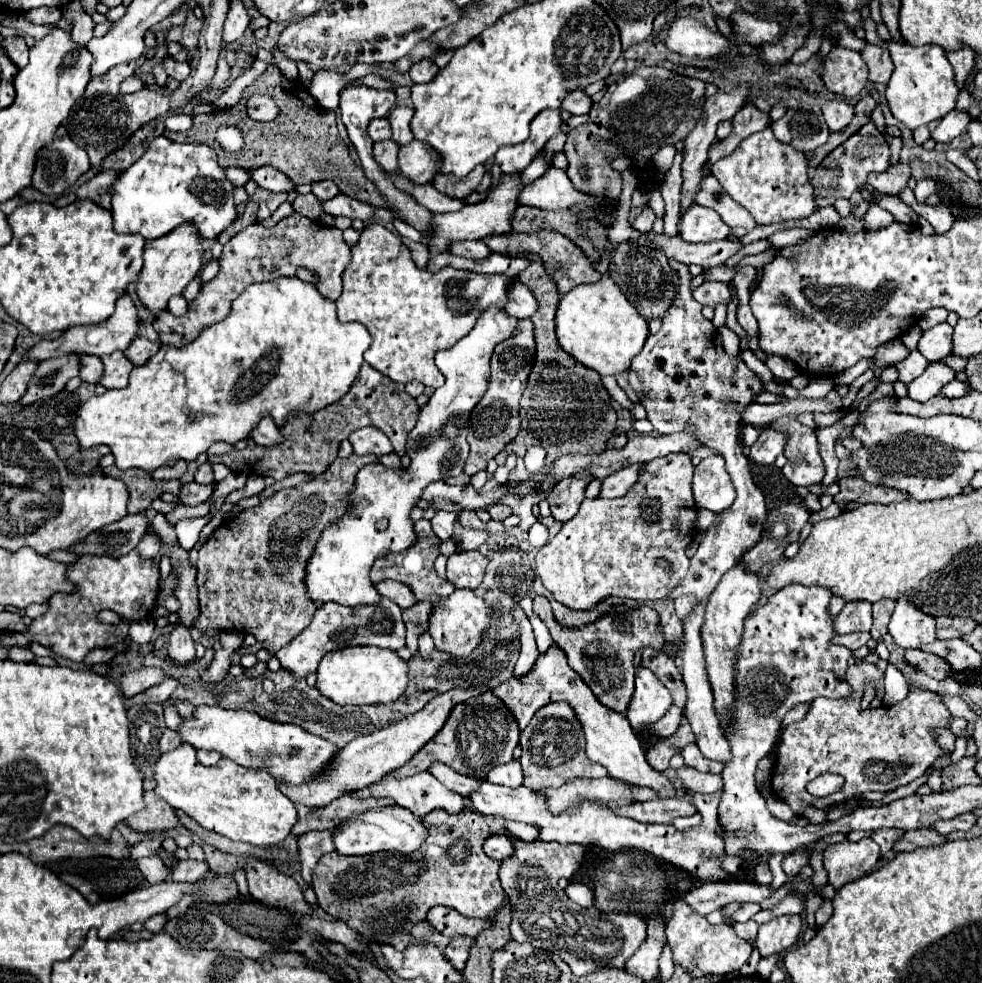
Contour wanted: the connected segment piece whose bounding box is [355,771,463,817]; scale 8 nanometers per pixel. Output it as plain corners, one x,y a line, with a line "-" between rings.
429,771
405,779
387,777
381,783
357,791
355,797
389,797
417,817
433,809
445,809
449,815
459,815
463,811
463,797
443,787

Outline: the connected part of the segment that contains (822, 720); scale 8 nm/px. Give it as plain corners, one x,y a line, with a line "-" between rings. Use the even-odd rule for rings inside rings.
861,661
853,667
849,667
847,681
853,687
853,693
849,697
843,697
843,699
819,697
811,703
811,709
809,709
809,713
803,721
791,723
781,731
781,741
779,741
779,747
777,747
777,763
775,763
775,769
773,769
771,787
773,787
773,793
779,799
783,799
797,817
803,813
801,809
805,809
809,805
823,809
823,807
835,803
837,799
845,801
845,799
849,799
853,795
861,795
865,791
893,791
901,785
907,785
913,779
921,777
927,771
927,767
931,767
933,761
941,755
941,747
937,747
931,729
939,727
939,725
949,725
949,719
947,719
949,711
939,701
939,697
935,693
923,689
921,685
911,683
909,685
911,691
909,691
909,695
903,703
893,705
893,707
879,707
879,709
863,707
865,681
871,679
873,685
875,685
879,677
881,677
881,671
873,663
-
821,773
837,773
837,775
845,777
845,785
841,789
841,793
845,797
835,799
835,795
831,795
831,797
825,797
825,799
817,799
817,797
809,795
807,789
805,789
807,783

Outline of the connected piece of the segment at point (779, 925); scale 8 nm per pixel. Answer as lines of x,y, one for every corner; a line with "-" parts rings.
785,915
759,927
755,947
759,949
761,957
777,955
783,953
787,947
791,947
799,939
799,933
801,933
801,917

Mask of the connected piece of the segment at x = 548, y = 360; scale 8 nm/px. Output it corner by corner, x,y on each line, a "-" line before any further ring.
527,253
527,255
511,255
511,257
525,257
531,261
531,265
523,273
519,273
519,279
531,289
531,293
539,301
539,309
531,317
535,323
537,357
529,373
527,389
521,397
521,433
513,443
509,443
495,457
495,461
503,465
509,455
515,455
517,467
511,473
511,481
521,483
523,479
527,479
523,455
529,445
545,447
547,467
551,467
557,457
567,453
587,455
587,447
605,447
611,433
615,431
617,415
611,407
611,397
607,389
603,387
599,373
593,369
587,369
585,365
575,361
571,355
567,355
559,347
559,341
555,335
555,311
559,303
559,293
557,293
555,281
545,273
545,267
539,255

